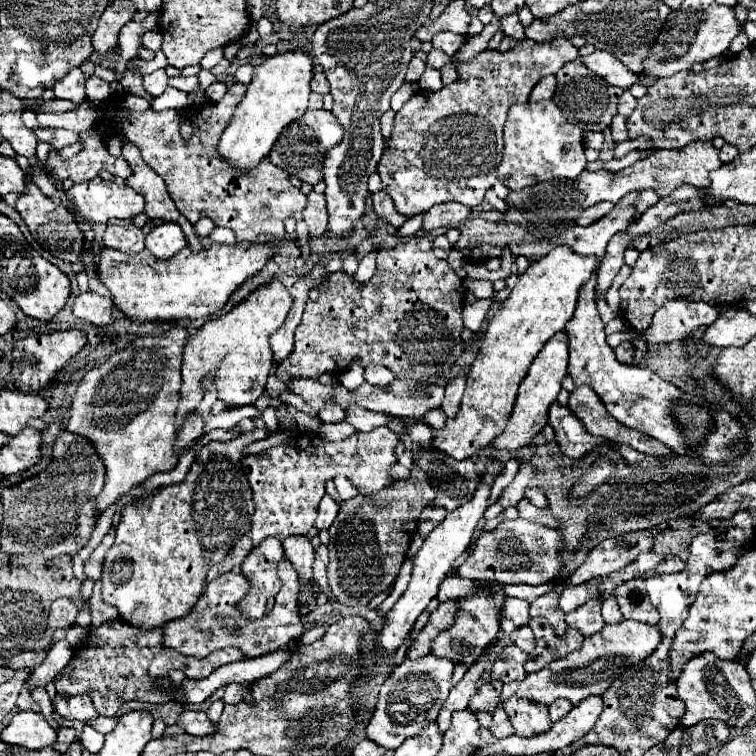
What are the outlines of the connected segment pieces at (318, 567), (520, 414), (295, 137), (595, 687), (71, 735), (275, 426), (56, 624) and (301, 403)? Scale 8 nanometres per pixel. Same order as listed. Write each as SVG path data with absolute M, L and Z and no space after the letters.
M321 544L315 550L315 564L313 564L313 578L321 586L321 592L329 594L329 583L327 578L327 566L329 564L328 548Z
M561 330L561 332L557 332L557 336L553 336L553 340L549 340L543 346L543 350L537 354L533 364L529 366L529 372L527 372L525 380L521 382L517 402L515 402L513 414L507 422L507 428L503 430L501 436L497 436L493 440L493 446L505 448L505 450L515 450L523 444L531 444L533 436L539 434L539 430L547 424L547 410L557 400L561 382L567 376L567 372L565 372L567 356L569 356L569 340L565 340L565 330Z
M307 110L301 120L295 120L289 124L277 138L277 142L271 148L271 162L283 170L287 170L291 176L301 178L303 182L317 184L323 180L323 160L325 152L337 144L337 138L341 138L341 124L329 110Z
M621 620L617 624L605 624L601 632L589 636L581 650L575 650L571 656L565 656L561 660L553 660L553 664L547 664L541 668L541 672L527 674L521 682L509 682L503 684L501 700L507 700L509 696L521 696L525 700L533 700L537 704L551 704L557 698L567 698L571 704L579 704L587 696L603 694L615 680L617 672L623 672L625 666L637 664L639 660L647 658L657 644L661 642L661 634L657 626L641 624L637 620Z
M59 726L59 730L57 730L57 742L53 744L53 748L57 750L57 752L65 752L67 748L69 748L69 744L75 740L75 730L73 728L67 728L67 726Z
M273 408L265 410L265 412L261 414L261 418L263 418L263 422L265 422L265 426L267 426L267 430L269 430L271 434L275 434L275 432L279 430L279 420L277 420L277 416L275 416L275 410L273 410Z
M59 598L51 604L51 614L49 614L49 628L63 628L75 624L77 618L77 608L69 598Z
M288 391L281 394L279 401L291 404L297 408L297 410L305 410L305 408L307 408L307 404L305 404L305 401L299 395L290 393Z

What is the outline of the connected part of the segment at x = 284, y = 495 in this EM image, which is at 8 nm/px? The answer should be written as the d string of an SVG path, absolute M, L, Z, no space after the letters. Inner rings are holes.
M387 426L373 428L371 432L355 432L341 442L323 442L317 434L301 432L291 446L275 446L271 450L245 456L243 468L255 502L255 514L251 518L253 544L261 544L267 536L275 536L279 540L293 534L305 536L315 524L317 504L325 494L325 482L337 474L345 474L363 496L389 486L393 482L389 470L397 464L397 442L399 438Z

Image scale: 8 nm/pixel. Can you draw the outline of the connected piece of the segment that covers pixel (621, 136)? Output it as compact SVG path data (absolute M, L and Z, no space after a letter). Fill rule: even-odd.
M617 114L611 122L611 138L615 144L625 142L627 140L627 124L625 124L625 116Z

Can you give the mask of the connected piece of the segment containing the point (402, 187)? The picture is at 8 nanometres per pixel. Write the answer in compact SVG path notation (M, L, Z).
M557 38L545 44L537 44L535 40L521 40L507 52L487 48L467 62L461 62L453 56L453 66L459 74L457 80L437 92L415 92L409 102L405 102L405 106L395 114L391 138L387 140L377 166L383 190L393 200L395 210L405 216L413 216L427 212L431 206L447 200L457 200L467 206L481 204L485 192L497 180L497 166L501 164L503 156L503 124L511 104L527 102L529 92L543 76L557 74L565 62L571 62L577 56L579 50L569 42L569 38Z

